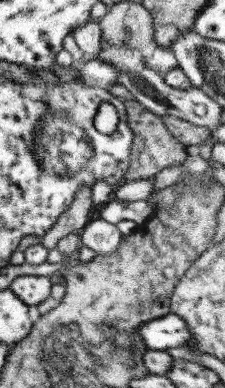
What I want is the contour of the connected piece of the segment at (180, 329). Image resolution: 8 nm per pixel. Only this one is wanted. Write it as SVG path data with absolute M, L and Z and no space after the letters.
M170 313L137 325L137 335L146 350L180 348L191 340L184 320Z

